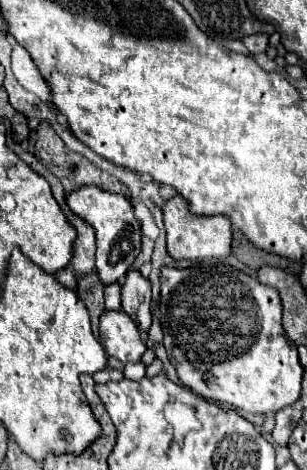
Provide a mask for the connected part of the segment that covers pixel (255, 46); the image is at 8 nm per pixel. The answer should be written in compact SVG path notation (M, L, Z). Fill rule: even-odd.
M251 34L251 36L243 38L243 44L247 46L247 50L249 50L251 54L265 52L267 42L269 42L269 36L267 36L267 34Z

